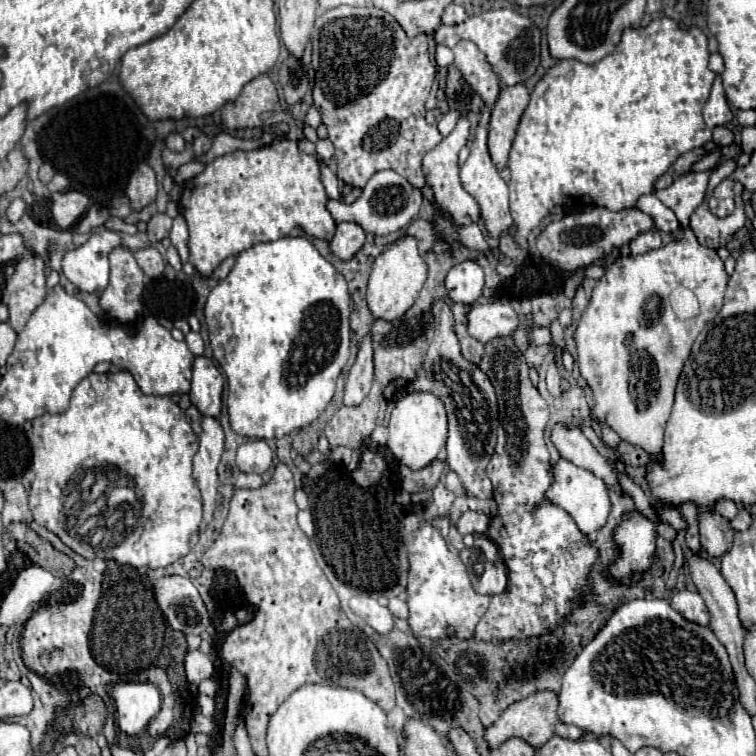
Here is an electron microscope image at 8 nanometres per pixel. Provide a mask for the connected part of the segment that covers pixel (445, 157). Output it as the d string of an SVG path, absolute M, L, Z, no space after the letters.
M459 118L455 130L443 138L441 144L437 144L433 150L429 150L423 158L423 172L425 172L425 180L427 184L433 188L435 192L435 200L453 216L457 226L465 226L465 224L473 224L479 220L479 206L473 200L473 196L469 196L459 180L459 150L467 144L469 138L469 130L471 130L471 122L467 118Z

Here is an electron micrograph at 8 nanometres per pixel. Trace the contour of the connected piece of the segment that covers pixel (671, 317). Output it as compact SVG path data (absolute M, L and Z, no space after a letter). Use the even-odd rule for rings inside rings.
M691 228L681 232L677 240L671 244L665 244L657 250L651 250L641 256L627 256L617 258L607 270L605 276L597 282L591 300L577 322L575 330L575 346L577 346L577 364L583 380L593 392L593 416L611 430L619 434L621 440L635 444L643 448L647 454L661 452L663 444L663 430L669 420L671 408L673 408L673 394L675 384L681 374L681 368L685 360L689 358L693 340L701 332L701 328L713 320L713 316L723 306L723 296L727 290L727 272L723 268L723 260L713 248L707 248L699 244L697 236ZM685 286L695 292L701 304L701 312L697 318L691 320L679 320L671 306L669 306L669 294L673 288Z

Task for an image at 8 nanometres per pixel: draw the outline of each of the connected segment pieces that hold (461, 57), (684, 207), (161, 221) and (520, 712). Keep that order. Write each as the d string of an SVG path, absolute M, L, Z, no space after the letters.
M461 40L455 47L455 62L453 62L467 84L491 106L499 96L499 78L493 66L487 62L485 54L479 50L475 43Z
M689 172L679 176L671 186L655 190L655 196L675 212L675 216L681 220L681 228L687 228L689 216L705 198L707 182L707 172Z
M159 212L153 214L151 220L147 222L147 236L149 236L151 244L161 242L169 234L171 224L173 224L173 220L167 214L159 214Z
M535 692L535 694L531 694L523 700L507 706L507 710L499 716L499 720L493 726L487 728L485 740L489 742L491 748L497 748L499 744L503 744L509 738L523 738L525 742L533 744L533 748L539 748L551 738L551 734L559 734L559 736L565 736L565 738L571 738L571 740L583 738L585 730L581 730L577 726L561 724L559 716L557 716L557 706L559 706L559 700L557 700L555 692Z

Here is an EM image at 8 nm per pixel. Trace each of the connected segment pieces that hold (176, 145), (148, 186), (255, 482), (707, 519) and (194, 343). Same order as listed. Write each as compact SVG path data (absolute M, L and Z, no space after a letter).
M171 132L171 134L165 138L165 146L167 146L169 150L173 150L173 152L181 152L181 150L185 148L185 140L181 138L181 134Z
M141 162L135 172L129 178L127 184L127 196L131 200L133 210L141 210L143 206L147 206L149 202L155 200L157 194L157 182L155 182L155 172L147 162Z
M241 472L235 480L235 488L259 488L261 484L263 480L259 474L247 474L247 472Z
M703 512L699 516L699 536L701 546L711 558L721 558L729 552L733 544L733 528L727 518L719 516L717 512Z
M189 332L189 334L185 336L185 342L187 342L187 346L189 346L189 350L191 350L193 354L203 354L203 338L201 338L199 334Z

